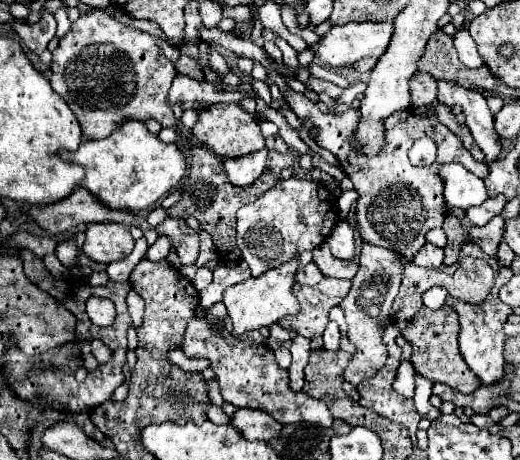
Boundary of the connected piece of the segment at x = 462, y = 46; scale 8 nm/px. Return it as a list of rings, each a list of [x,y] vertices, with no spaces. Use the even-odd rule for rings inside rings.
[[[460,29],[456,35],[454,35],[454,45],[456,45],[456,51],[458,51],[458,57],[464,65],[468,67],[482,67],[484,61],[482,57],[478,55],[476,51],[476,43],[474,39],[470,37],[468,29]]]

